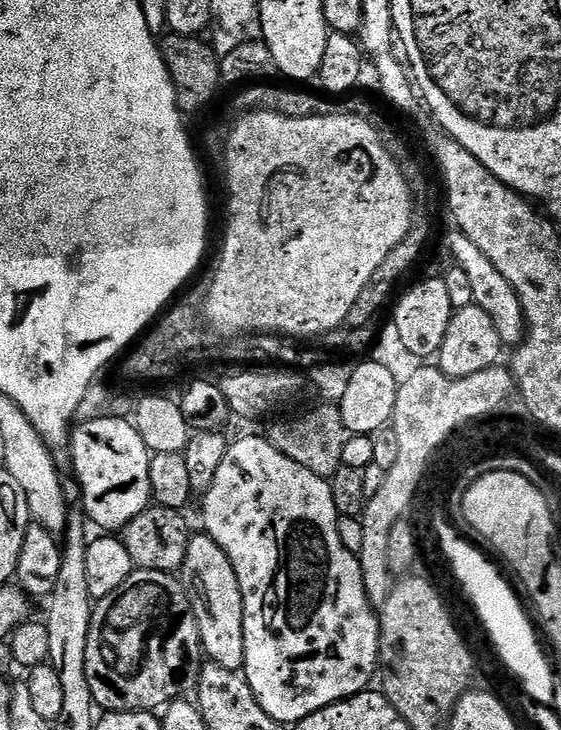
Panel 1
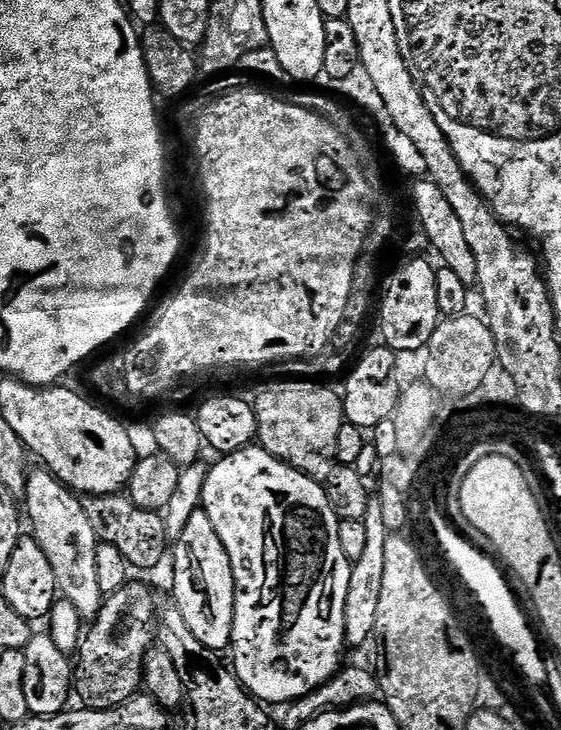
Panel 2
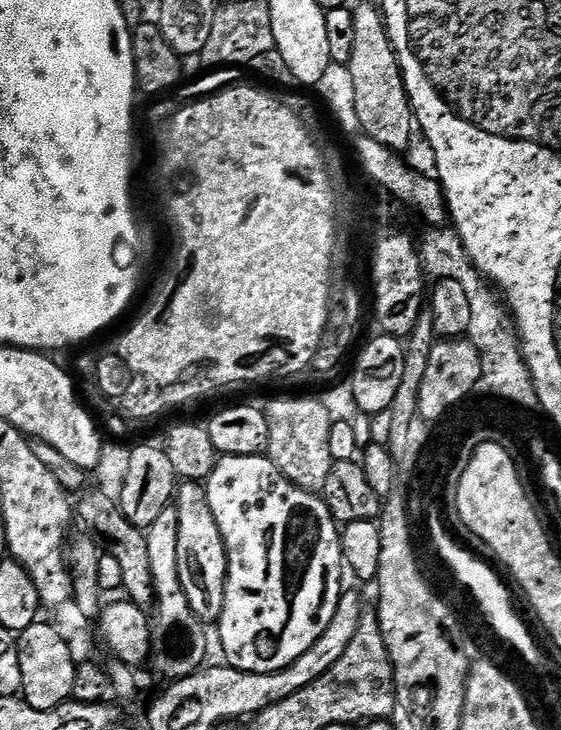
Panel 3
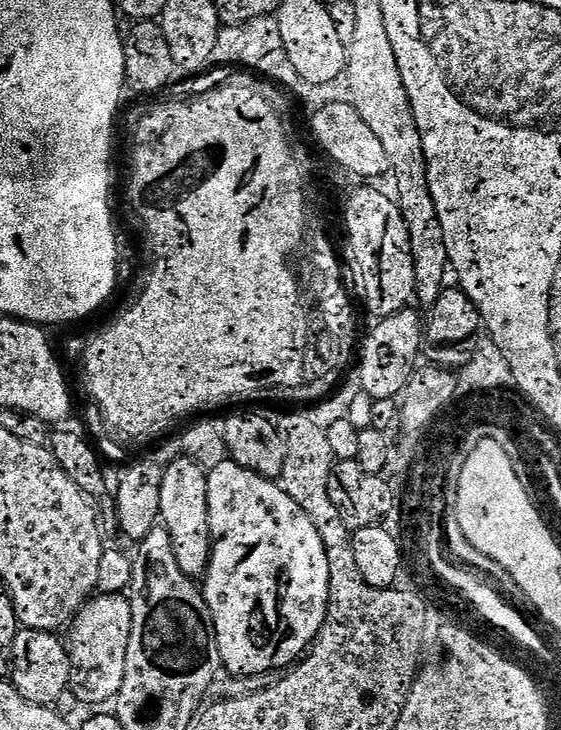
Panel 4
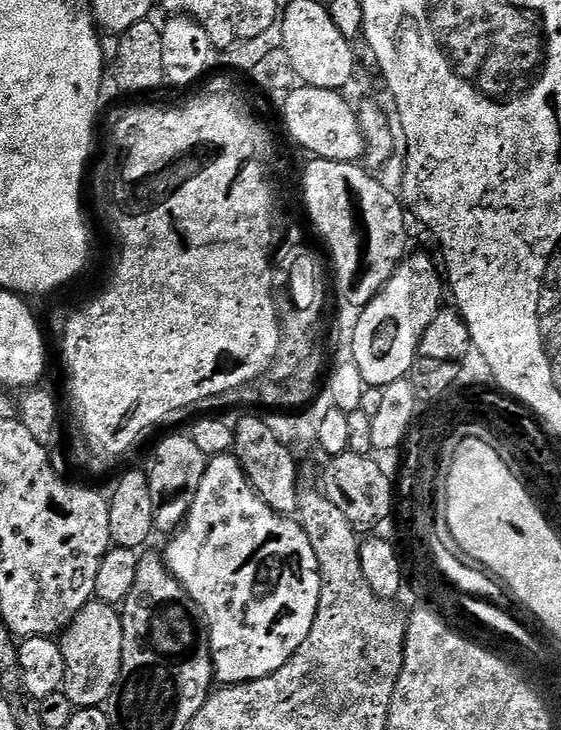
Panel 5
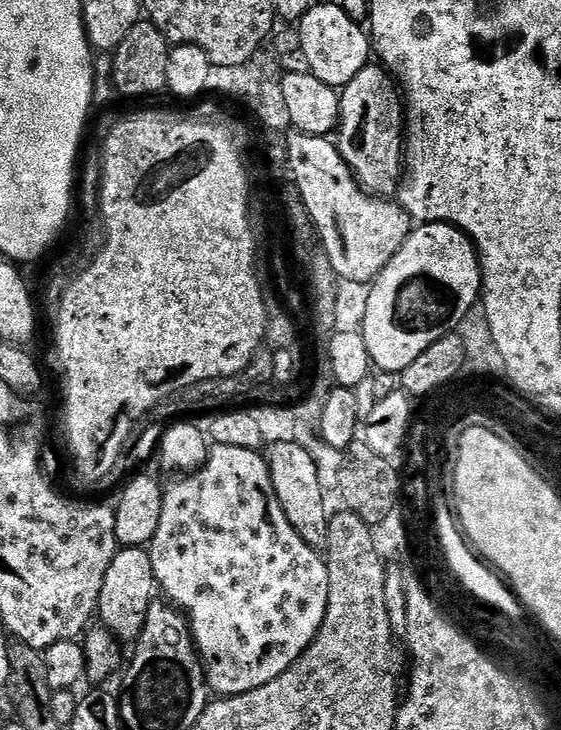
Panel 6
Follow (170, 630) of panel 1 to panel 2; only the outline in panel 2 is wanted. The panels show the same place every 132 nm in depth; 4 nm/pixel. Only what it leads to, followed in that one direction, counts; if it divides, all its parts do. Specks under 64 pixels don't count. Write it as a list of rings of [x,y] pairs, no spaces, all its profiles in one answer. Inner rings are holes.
[[[129,582],[124,585],[122,590],[118,590],[113,596],[109,596],[103,601],[100,615],[96,617],[89,628],[92,629],[90,629],[89,632],[87,629],[87,631],[83,633],[78,649],[78,655],[74,660],[74,692],[78,697],[78,700],[80,696],[79,703],[83,705],[83,707],[91,708],[92,710],[102,710],[105,712],[111,708],[117,708],[119,704],[124,704],[127,700],[129,700],[129,698],[131,698],[131,696],[135,696],[141,691],[144,682],[144,662],[147,660],[149,652],[153,651],[158,632],[158,602],[157,600],[154,600],[154,596],[150,589],[144,588],[140,584],[135,584],[135,582]]]

